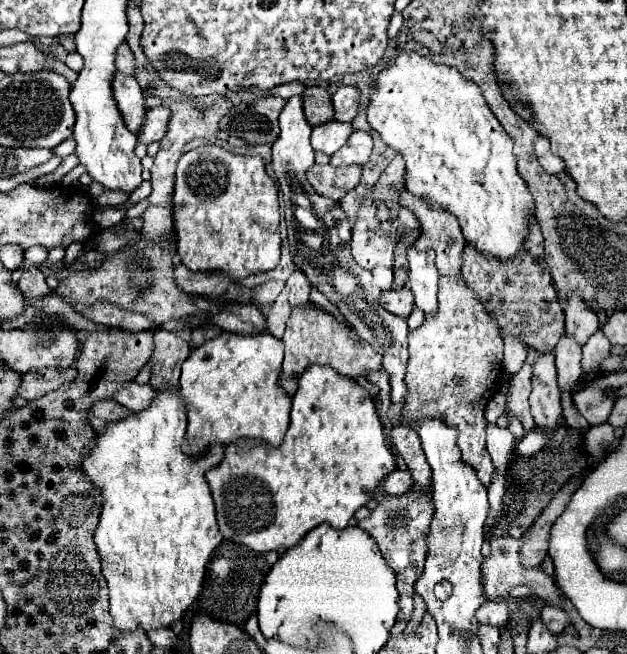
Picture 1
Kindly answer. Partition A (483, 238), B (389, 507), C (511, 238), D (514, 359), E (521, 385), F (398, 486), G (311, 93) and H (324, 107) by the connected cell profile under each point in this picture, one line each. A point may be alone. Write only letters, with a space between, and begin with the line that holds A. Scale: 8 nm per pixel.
A C
B
D
E
F
G H

